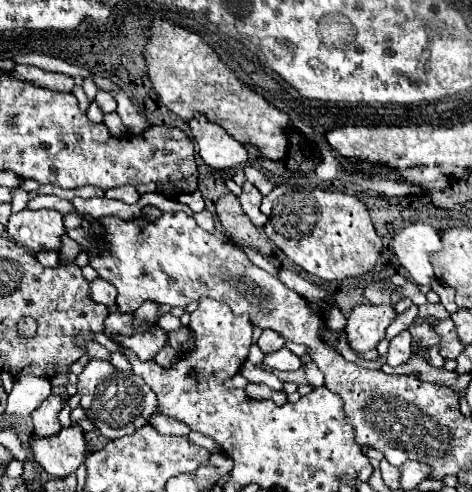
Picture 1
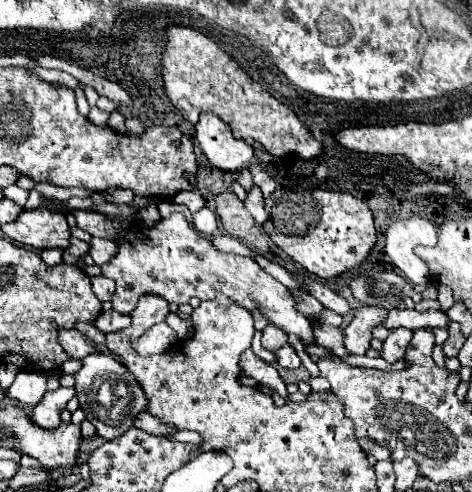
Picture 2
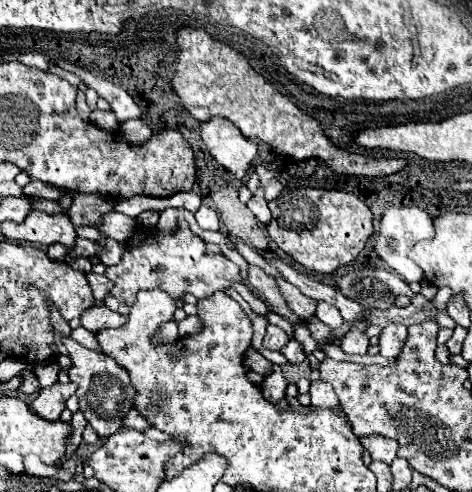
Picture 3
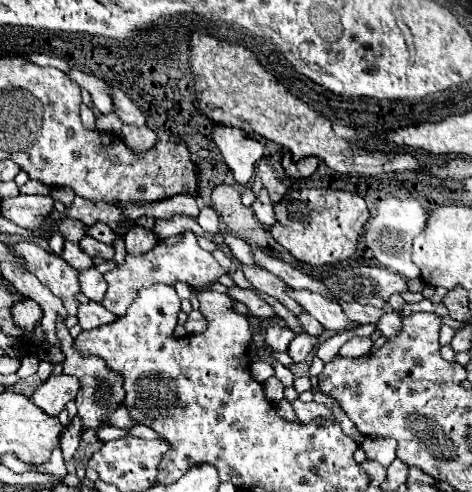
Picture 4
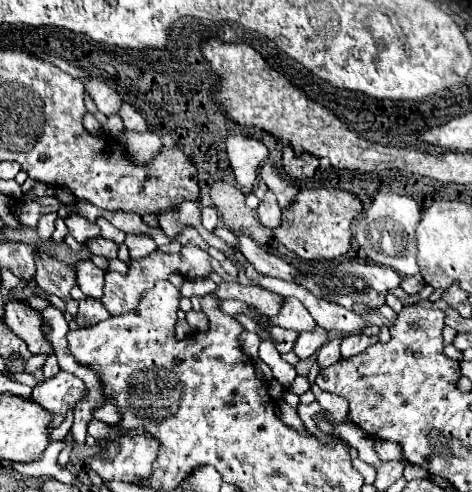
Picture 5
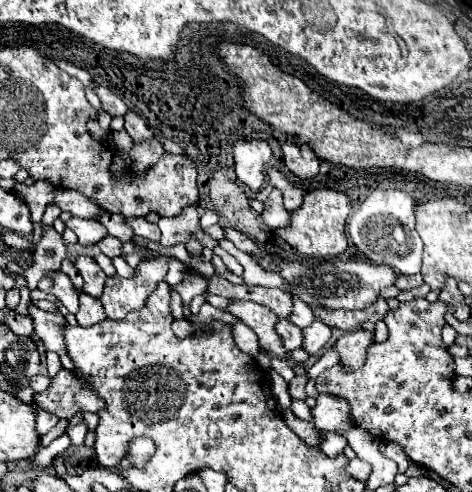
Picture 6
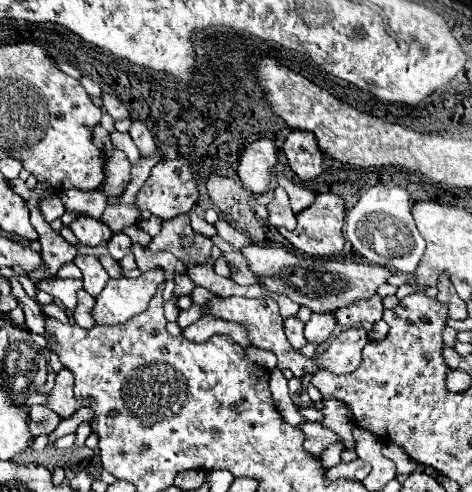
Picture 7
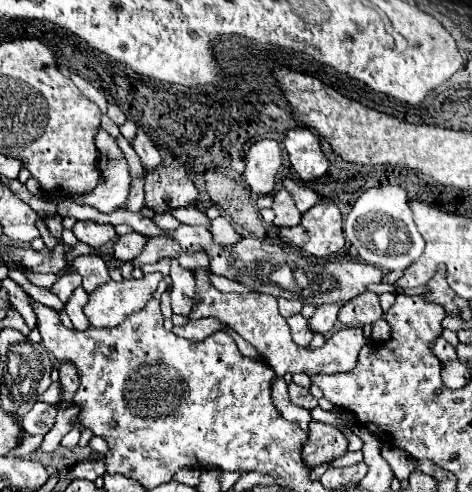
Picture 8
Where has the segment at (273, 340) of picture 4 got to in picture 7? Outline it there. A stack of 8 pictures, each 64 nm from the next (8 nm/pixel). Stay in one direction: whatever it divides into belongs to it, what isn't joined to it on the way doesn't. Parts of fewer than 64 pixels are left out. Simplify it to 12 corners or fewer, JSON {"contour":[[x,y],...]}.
{"contour":[[300,318],[284,320],[286,336],[296,350],[306,344],[304,322]]}

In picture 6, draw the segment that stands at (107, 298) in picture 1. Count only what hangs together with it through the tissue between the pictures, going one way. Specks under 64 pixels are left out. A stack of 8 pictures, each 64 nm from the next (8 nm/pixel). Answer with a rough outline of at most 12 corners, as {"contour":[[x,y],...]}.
{"contour":[[78,256],[76,268],[86,294],[100,298],[104,270],[90,256]]}

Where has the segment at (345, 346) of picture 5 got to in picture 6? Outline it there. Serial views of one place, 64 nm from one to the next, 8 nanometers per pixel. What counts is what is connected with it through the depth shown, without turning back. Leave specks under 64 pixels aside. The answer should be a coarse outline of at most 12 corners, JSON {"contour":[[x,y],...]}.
{"contour":[[352,330],[342,334],[334,348],[344,370],[364,362],[372,332]]}

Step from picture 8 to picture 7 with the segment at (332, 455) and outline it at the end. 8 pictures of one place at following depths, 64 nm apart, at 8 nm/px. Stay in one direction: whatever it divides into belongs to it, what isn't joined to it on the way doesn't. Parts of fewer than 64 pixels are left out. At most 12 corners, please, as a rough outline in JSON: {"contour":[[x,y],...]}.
{"contour":[[318,422],[302,424],[304,450],[322,456],[340,436]]}

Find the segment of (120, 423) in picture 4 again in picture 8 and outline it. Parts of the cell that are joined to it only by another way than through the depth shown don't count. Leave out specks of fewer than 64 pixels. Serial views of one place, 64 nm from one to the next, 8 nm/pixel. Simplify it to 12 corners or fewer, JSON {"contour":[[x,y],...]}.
{"contour":[[62,364],[62,402],[72,402],[80,384],[76,368]]}

